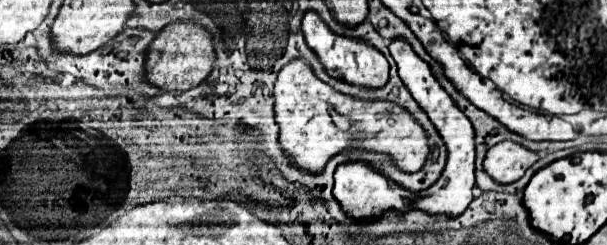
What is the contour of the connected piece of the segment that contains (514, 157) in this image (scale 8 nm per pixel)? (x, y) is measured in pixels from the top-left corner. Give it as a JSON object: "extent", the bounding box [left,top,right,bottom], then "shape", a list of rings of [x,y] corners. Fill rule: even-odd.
{"extent":[483,139,539,183],"shape":[[[507,139],[487,151],[483,167],[493,179],[499,179],[499,183],[511,183],[521,179],[537,159],[539,153]]]}

